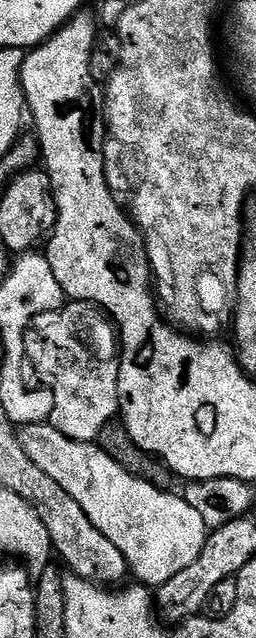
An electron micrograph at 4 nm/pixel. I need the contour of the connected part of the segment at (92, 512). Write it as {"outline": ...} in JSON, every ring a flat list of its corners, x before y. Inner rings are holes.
{"outline":[[48,422,22,427,19,435,27,458,31,458,39,470,51,474,51,478,83,506,83,514,119,546,130,573,134,577,137,575,142,585,160,586,171,582,175,574,187,570,187,566,199,558,207,529,203,518,199,518,199,513,186,502,184,495,165,492,140,480,123,470,123,466,96,443,67,438]]}

